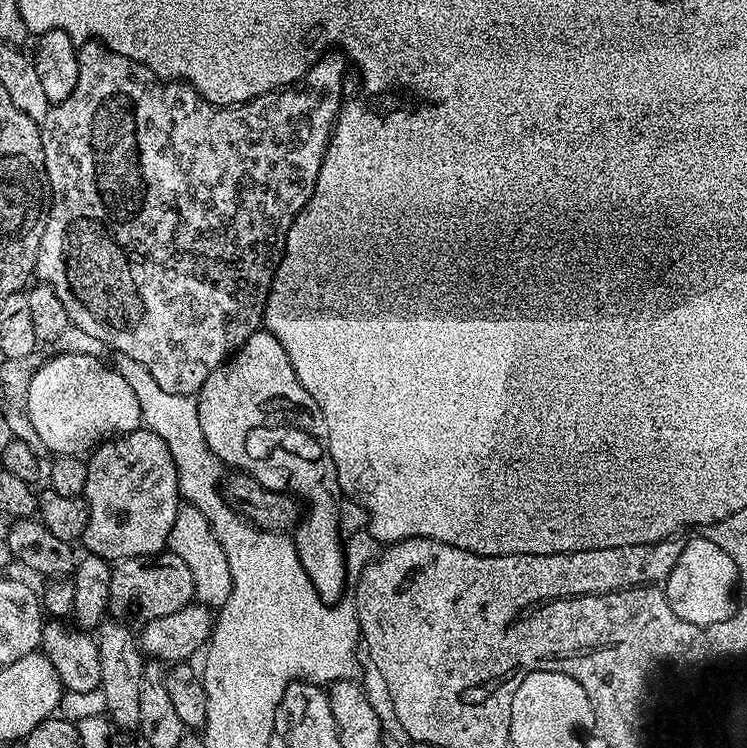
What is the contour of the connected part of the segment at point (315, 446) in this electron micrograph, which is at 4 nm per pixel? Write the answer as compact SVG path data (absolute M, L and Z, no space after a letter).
M253 332L238 351L227 357L223 364L219 364L210 374L210 378L206 378L196 396L196 405L198 423L202 425L206 446L210 446L214 454L218 454L221 464L238 472L246 472L262 482L262 486L275 492L286 492L306 505L300 522L294 529L302 568L306 570L314 590L318 590L318 598L322 598L322 602L334 604L345 599L344 587L349 587L350 581L344 561L345 541L342 536L340 540L342 493L338 486L338 470L334 470L334 458L330 458L326 443L328 435L322 414L314 398L306 394L302 382L298 382L294 366L290 366L290 358L286 358L286 350L282 350L282 342L278 342L278 338L274 338L274 334L269 332Z

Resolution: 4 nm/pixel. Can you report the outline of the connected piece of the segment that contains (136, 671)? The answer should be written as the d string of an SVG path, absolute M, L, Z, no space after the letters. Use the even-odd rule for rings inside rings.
M116 618L101 620L98 629L100 645L100 661L102 662L102 678L99 689L106 698L106 715L113 727L124 732L139 729L142 714L142 686L144 685L145 653L138 647L138 636L127 628L127 623ZM120 623L120 624L119 624ZM100 635L100 636L99 636Z

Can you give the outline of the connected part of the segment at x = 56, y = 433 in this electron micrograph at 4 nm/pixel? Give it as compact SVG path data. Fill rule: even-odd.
M53 355L34 374L28 391L26 415L41 445L56 456L88 454L106 440L141 427L138 398L115 367L103 368L94 356Z

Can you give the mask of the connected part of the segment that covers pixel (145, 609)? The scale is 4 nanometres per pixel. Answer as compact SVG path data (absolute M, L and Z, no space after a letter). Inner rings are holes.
M157 554L151 558L119 561L112 569L108 603L117 617L133 616L139 622L147 622L182 610L193 603L195 594L194 574L190 574L190 566L177 556Z

